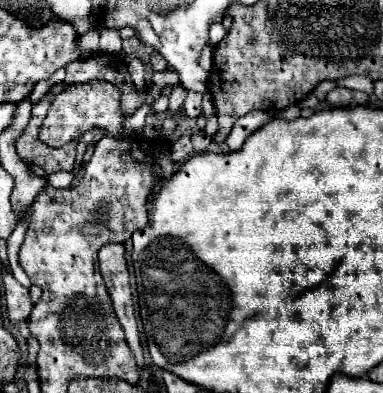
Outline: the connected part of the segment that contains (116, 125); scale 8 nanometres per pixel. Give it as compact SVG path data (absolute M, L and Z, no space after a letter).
M90 80L82 84L66 86L52 102L42 128L40 128L40 140L44 140L48 146L64 146L76 138L80 138L84 132L92 128L106 130L108 136L120 138L124 132L126 114L120 108L122 90L116 84L106 84L106 80Z

